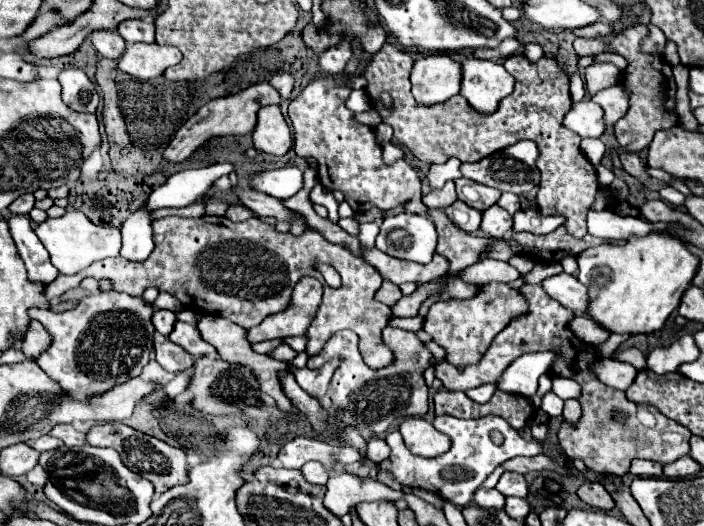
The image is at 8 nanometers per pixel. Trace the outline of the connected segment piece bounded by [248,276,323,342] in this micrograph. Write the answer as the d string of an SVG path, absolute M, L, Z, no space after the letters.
M303 277L292 292L292 304L276 316L268 316L260 326L248 330L248 340L264 342L274 338L302 336L312 324L312 316L321 303L323 285L313 277Z

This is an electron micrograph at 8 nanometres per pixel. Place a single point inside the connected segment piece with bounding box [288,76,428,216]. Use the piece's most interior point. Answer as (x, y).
(349, 160)

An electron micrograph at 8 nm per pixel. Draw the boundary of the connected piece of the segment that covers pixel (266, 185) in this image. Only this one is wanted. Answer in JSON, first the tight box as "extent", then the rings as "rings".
{"extent":[252,170,304,200],"rings":[[[270,170],[270,172],[260,172],[252,176],[252,186],[268,196],[286,200],[294,194],[298,194],[304,186],[304,176],[300,170]]]}

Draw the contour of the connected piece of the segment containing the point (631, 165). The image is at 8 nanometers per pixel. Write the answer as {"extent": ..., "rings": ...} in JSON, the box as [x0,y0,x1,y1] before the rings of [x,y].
{"extent":[620,152,648,182],"rings":[[[622,152],[622,154],[620,154],[620,162],[622,162],[622,168],[624,168],[628,174],[636,176],[640,182],[646,182],[646,180],[648,180],[648,174],[644,172],[644,162],[640,160],[638,154]]]}

